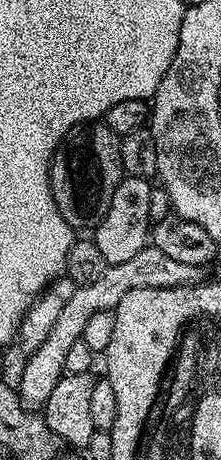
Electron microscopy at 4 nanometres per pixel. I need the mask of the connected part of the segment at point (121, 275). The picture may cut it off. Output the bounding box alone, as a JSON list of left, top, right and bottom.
[17,245,205,409]

